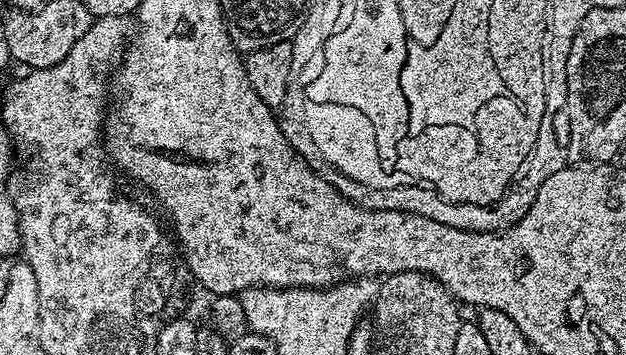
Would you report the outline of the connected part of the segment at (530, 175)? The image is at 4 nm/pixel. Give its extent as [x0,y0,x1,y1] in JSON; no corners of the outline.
[437,117,569,231]

